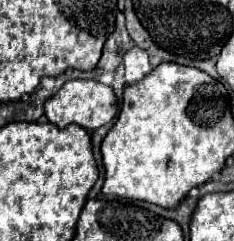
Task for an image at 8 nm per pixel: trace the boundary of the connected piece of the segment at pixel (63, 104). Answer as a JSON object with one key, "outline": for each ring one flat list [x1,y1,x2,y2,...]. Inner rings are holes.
{"outline":[[70,80,66,82,54,96,50,96,44,102,44,114,48,118,48,122,56,124,58,128,68,126,68,124,78,124,84,130,92,132,104,124,108,124,118,112,118,100,114,96,112,86,100,84,96,80]]}

